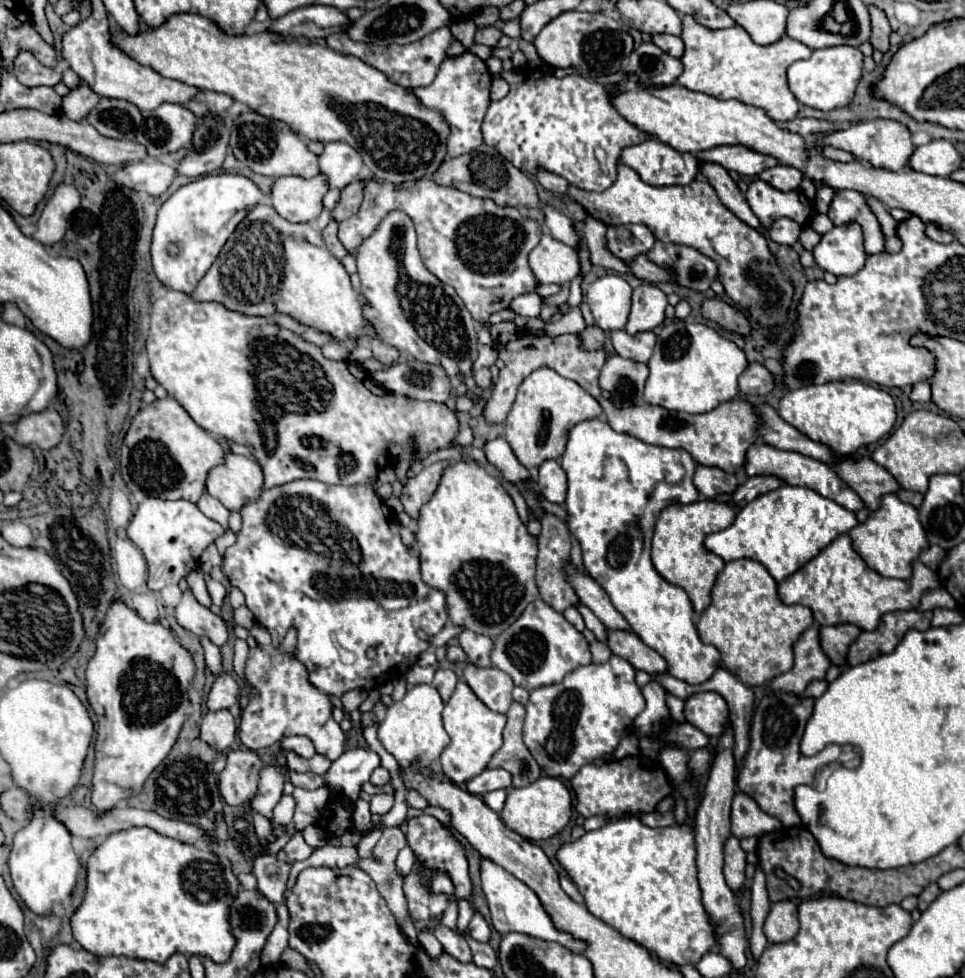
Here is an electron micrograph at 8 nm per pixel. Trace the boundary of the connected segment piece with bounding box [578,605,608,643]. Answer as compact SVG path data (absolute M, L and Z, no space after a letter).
M578 605L578 611L580 611L580 615L584 617L586 627L596 635L596 639L602 641L602 643L606 643L606 639L608 639L608 629L602 625L602 621L598 621L598 617L594 617L594 613L592 613L586 605Z

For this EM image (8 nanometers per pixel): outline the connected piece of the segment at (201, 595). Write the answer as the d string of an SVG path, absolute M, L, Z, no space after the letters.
M194 569L188 573L186 577L188 581L188 587L192 589L194 597L204 605L204 607L210 607L212 601L210 601L210 595L208 595L208 589L206 589L206 581L204 581L204 571L202 569Z

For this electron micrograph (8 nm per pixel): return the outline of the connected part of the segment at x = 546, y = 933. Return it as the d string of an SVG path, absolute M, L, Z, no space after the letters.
M482 859L480 861L480 877L482 877L482 891L488 899L488 907L492 913L492 925L498 933L510 933L510 931L518 931L518 933L526 933L530 937L538 937L544 941L556 941L560 945L564 945L566 949L574 951L574 953L582 953L582 949L586 947L584 941L574 941L568 933L562 933L558 929L554 929L554 923L550 921L550 915L542 909L542 903L538 901L536 893L526 887L522 881L518 881L514 875L506 873L500 865L496 865L490 859Z

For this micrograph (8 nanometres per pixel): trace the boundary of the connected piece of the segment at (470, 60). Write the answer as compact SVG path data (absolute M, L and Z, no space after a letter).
M464 53L460 57L448 57L442 63L432 85L422 89L410 89L410 93L414 93L428 109L438 109L450 123L452 133L448 141L448 157L460 157L482 145L480 125L490 105L490 83L492 75L486 63L472 53Z

